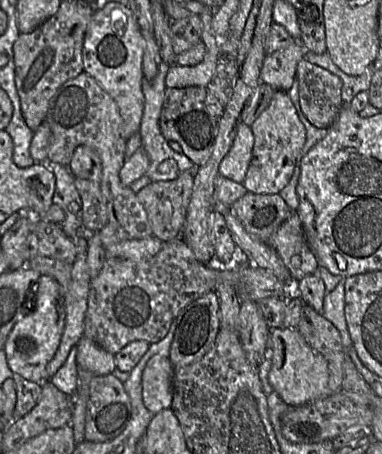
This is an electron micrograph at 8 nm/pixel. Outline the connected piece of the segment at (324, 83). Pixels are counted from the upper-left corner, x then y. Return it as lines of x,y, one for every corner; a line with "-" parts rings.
302,59
297,65
296,80
303,114
313,126
329,129
344,106
341,79

